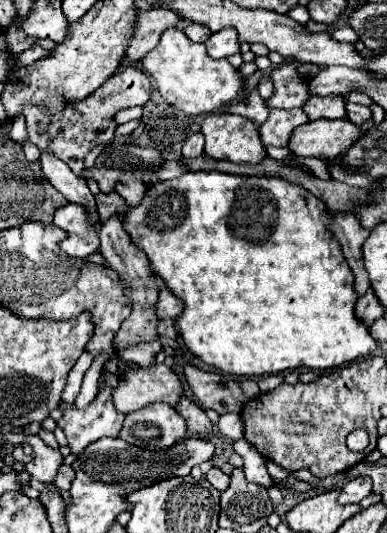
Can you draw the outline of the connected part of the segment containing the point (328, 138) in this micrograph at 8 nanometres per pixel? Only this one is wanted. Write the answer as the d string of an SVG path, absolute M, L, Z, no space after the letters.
M347 118L315 120L295 128L287 148L297 158L315 156L315 158L329 160L345 154L359 136L361 136L361 128L349 122Z

